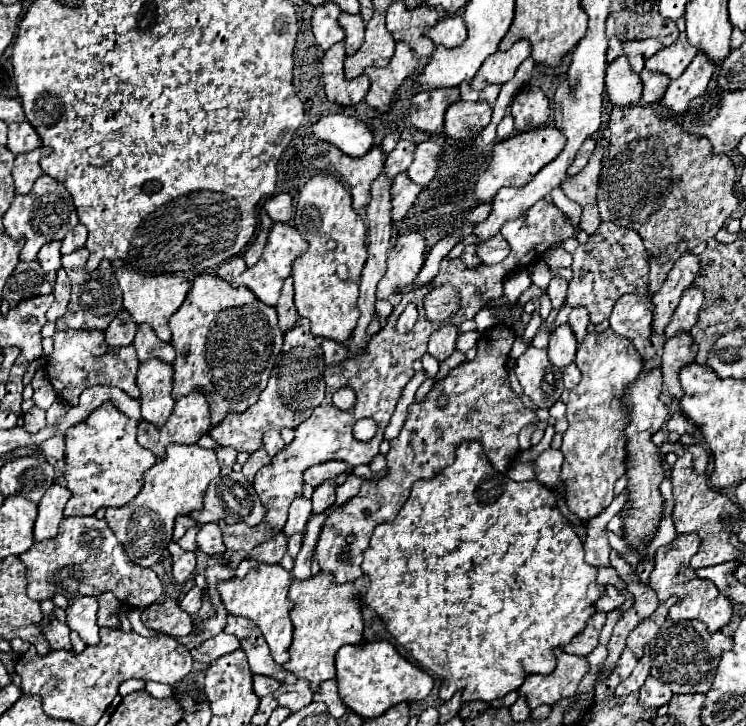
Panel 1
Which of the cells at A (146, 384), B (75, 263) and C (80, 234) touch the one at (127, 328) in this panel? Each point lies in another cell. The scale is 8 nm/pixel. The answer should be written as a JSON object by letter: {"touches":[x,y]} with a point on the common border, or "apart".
{"A":"apart","B":{"touches":[112,319]},"C":"apart"}

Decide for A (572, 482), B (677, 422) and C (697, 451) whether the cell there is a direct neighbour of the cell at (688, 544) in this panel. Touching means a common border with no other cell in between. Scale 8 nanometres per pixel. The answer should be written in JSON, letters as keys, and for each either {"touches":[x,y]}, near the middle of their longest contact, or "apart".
{"A":"apart","B":"apart","C":"apart"}

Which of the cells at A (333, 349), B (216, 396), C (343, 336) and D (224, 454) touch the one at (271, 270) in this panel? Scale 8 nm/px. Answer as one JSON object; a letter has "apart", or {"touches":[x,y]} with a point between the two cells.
{"A":"apart","B":{"touches":[254,295]},"C":{"touches":[304,251]},"D":"apart"}

